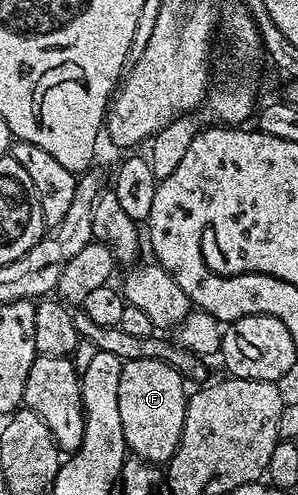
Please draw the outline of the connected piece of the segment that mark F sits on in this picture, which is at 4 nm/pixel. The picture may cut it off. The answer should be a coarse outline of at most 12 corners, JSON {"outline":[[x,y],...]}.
{"outline":[[127,359],[119,417],[138,459],[168,464],[183,433],[183,377]]}

